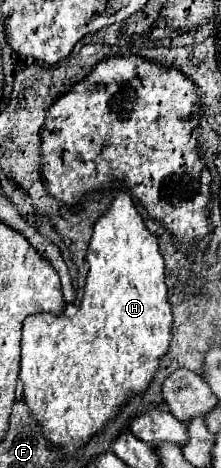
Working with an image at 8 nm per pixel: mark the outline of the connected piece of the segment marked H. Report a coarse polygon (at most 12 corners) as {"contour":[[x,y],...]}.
{"contour":[[119,190],[75,316],[27,316],[23,398],[77,450],[171,342],[157,236]]}

